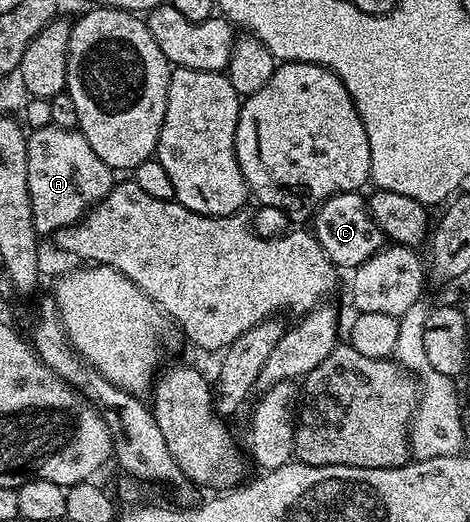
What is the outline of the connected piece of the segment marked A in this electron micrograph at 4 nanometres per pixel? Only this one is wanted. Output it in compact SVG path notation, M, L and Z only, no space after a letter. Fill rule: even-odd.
M47 124L41 128L31 129L28 137L28 185L30 186L30 202L32 203L32 213L34 214L34 226L37 233L41 237L51 237L59 230L59 228L70 228L73 224L77 224L85 212L92 207L93 204L97 204L106 193L108 193L114 183L113 169L106 166L106 162L102 162L102 158L98 158L98 154L94 154L94 150L90 150L90 142L86 142L84 135L80 133L76 128L64 129L60 128L56 124Z

